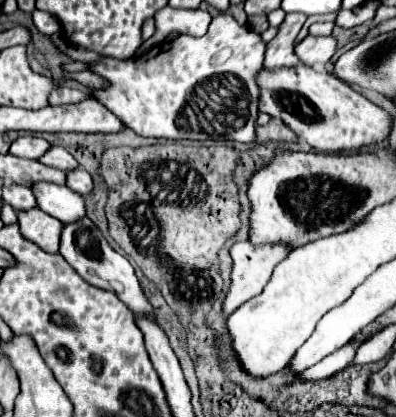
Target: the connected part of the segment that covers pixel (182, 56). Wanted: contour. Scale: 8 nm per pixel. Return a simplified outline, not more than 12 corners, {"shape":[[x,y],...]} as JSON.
{"shape":[[230,13],[132,59],[96,99],[142,137],[256,143],[260,33]]}

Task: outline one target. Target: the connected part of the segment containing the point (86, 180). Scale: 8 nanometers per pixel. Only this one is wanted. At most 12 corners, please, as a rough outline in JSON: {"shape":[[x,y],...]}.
{"shape":[[82,169],[66,173],[66,185],[80,195],[92,193],[90,173]]}

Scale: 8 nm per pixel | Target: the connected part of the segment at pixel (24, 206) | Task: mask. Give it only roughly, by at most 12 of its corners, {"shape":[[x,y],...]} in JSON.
{"shape":[[30,187],[2,189],[2,199],[16,211],[36,209],[38,201]]}

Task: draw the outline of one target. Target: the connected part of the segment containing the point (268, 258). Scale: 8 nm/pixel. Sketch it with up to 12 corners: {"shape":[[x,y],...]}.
{"shape":[[236,243],[232,285],[224,311],[232,313],[268,283],[292,251],[286,243]]}

